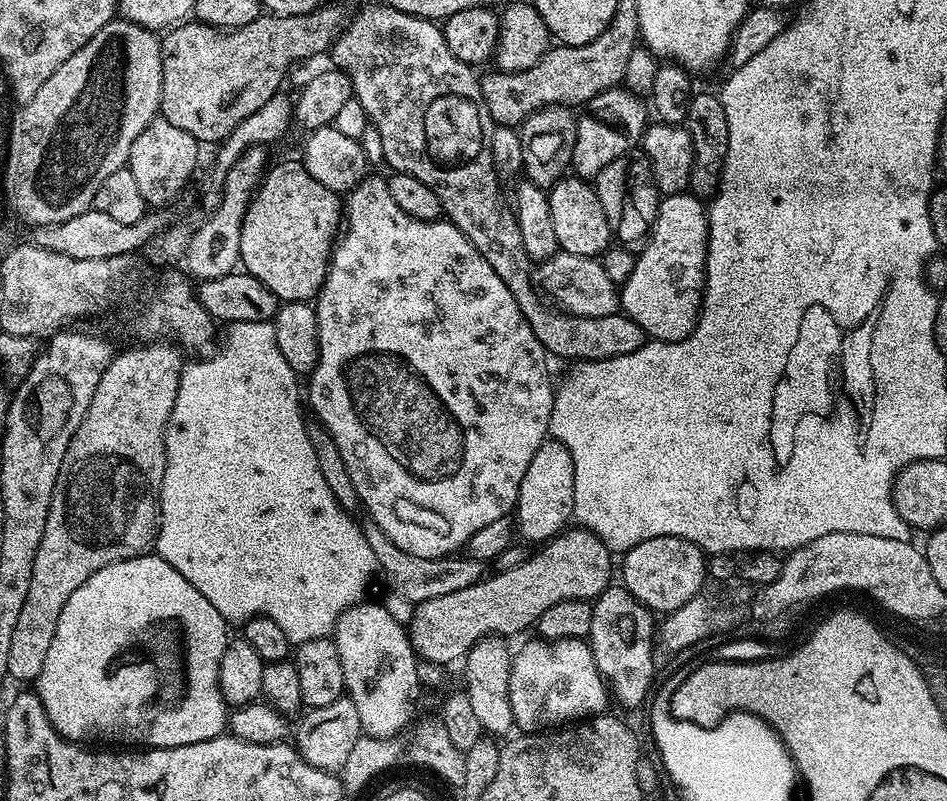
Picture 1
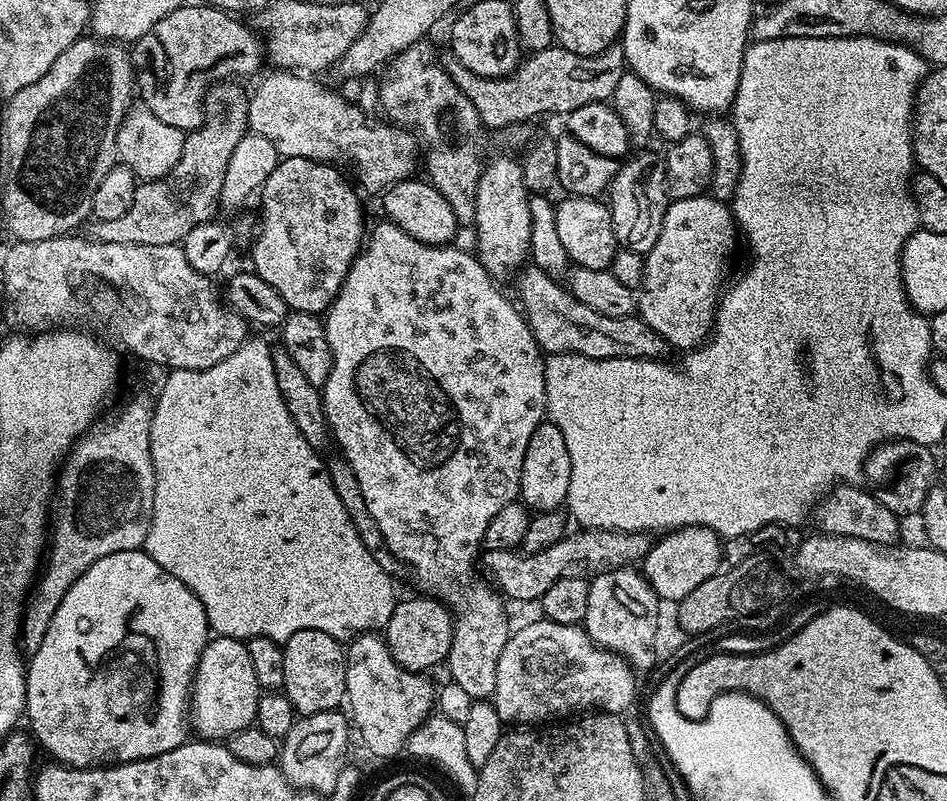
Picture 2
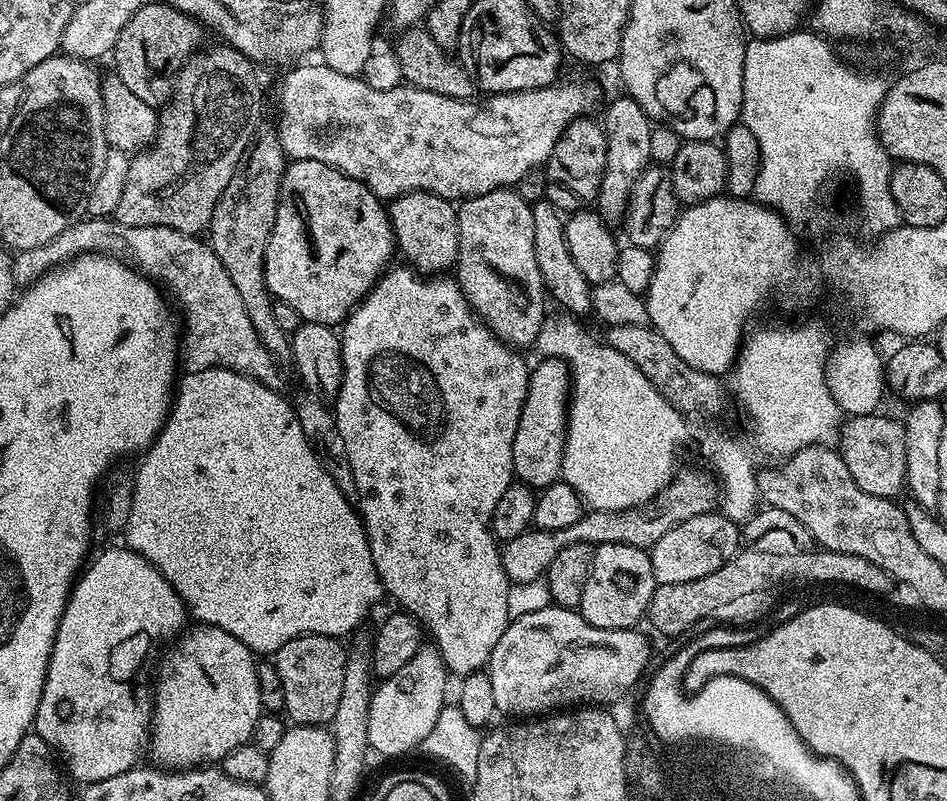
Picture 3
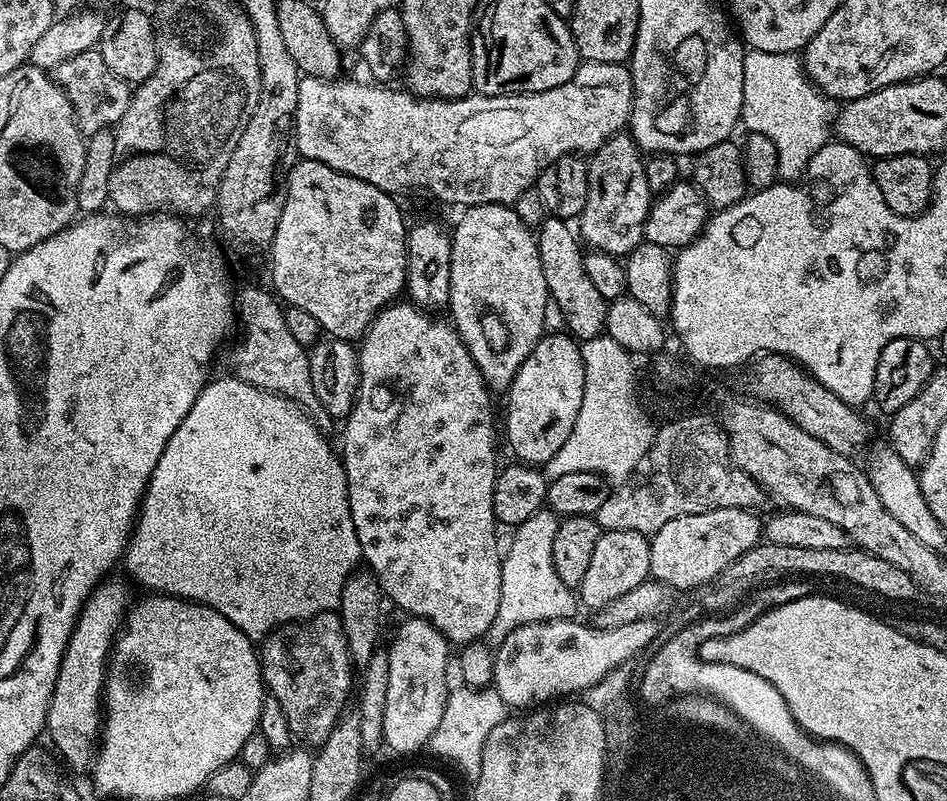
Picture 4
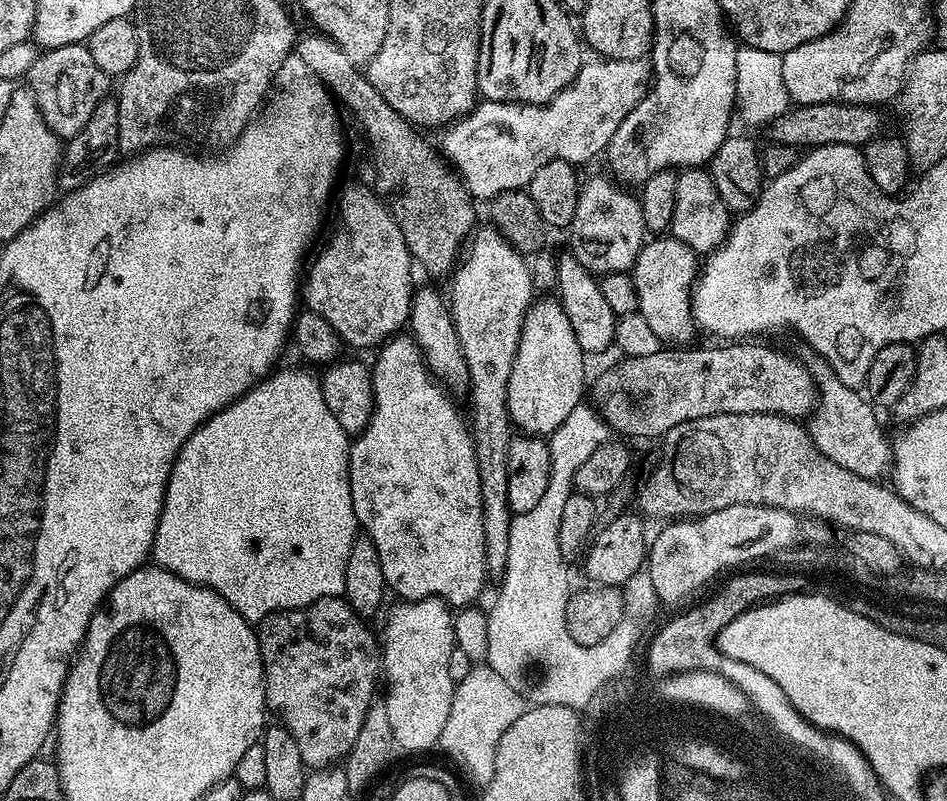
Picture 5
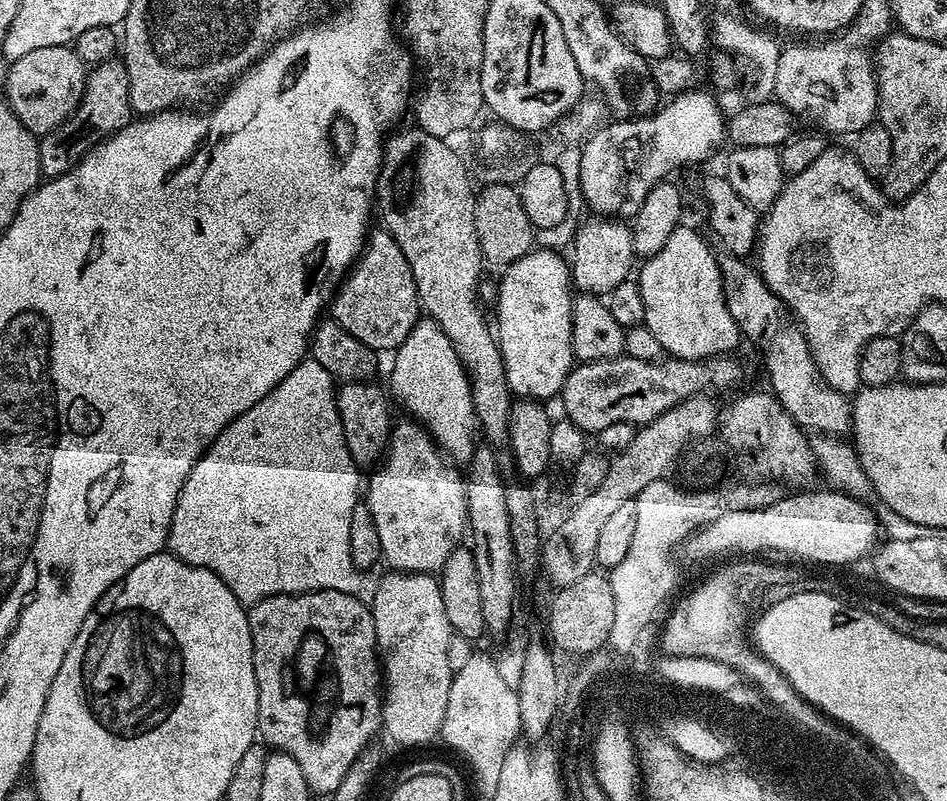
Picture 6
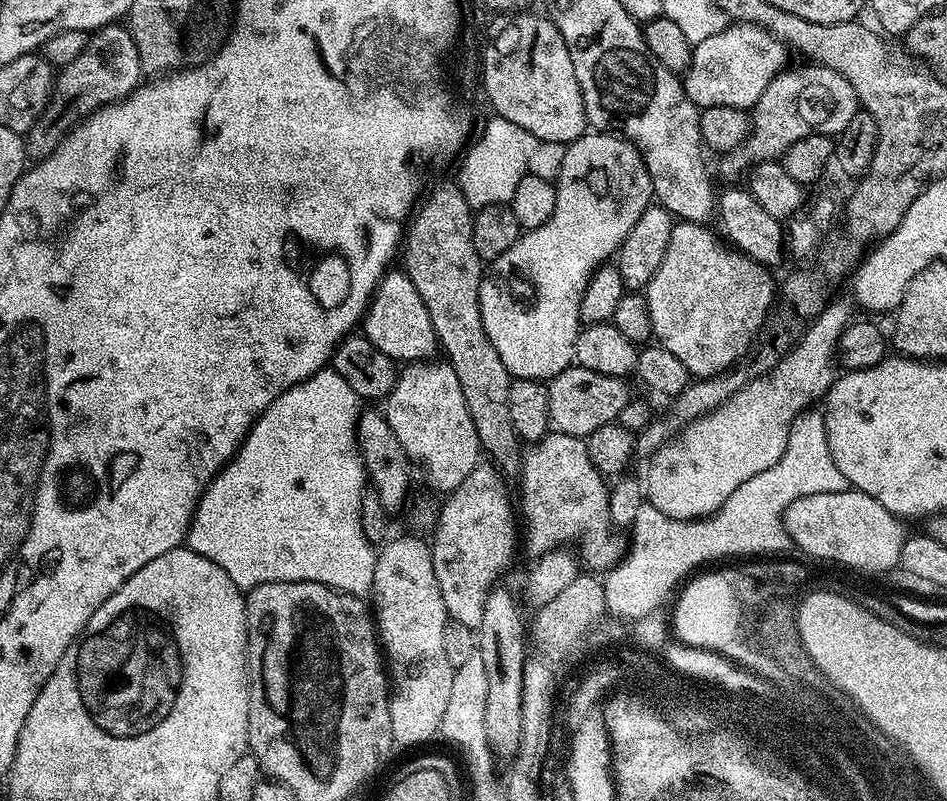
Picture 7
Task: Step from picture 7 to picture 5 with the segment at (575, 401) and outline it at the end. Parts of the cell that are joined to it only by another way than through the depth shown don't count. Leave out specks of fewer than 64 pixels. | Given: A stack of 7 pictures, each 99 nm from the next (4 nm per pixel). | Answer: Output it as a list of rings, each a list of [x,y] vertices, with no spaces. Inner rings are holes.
[[[720,342],[717,348],[684,346],[672,350],[676,352],[662,350],[658,354],[650,354],[650,358],[621,359],[621,364],[606,369],[597,378],[596,385],[593,388],[591,385],[591,403],[613,433],[655,438],[663,438],[671,428],[682,422],[714,414],[775,412],[794,421],[812,416],[817,405],[817,388],[811,367],[768,344],[756,343],[760,342]]]

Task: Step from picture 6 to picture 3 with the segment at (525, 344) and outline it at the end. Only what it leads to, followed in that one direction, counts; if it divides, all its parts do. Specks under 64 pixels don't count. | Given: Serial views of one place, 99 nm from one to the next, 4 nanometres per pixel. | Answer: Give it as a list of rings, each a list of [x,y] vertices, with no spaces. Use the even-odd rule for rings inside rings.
[[[544,358],[541,364],[531,369],[528,377],[528,391],[524,393],[524,405],[520,411],[518,430],[514,434],[514,473],[519,483],[527,484],[533,490],[543,490],[561,479],[560,467],[564,457],[564,447],[568,437],[568,410],[570,407],[570,389],[572,377],[567,364],[555,358]]]

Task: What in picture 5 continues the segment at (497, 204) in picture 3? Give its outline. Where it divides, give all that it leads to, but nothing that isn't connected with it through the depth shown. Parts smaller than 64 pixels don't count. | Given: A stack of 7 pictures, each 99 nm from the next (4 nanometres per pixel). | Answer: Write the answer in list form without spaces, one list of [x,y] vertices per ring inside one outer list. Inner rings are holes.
[[[480,226],[467,241],[466,255],[450,276],[450,311],[468,367],[466,396],[472,399],[470,427],[474,454],[478,458],[478,482],[482,482],[482,534],[486,538],[486,566],[492,578],[503,576],[506,570],[510,522],[514,515],[506,498],[506,454],[510,454],[510,442],[514,435],[514,425],[508,414],[508,383],[510,370],[514,370],[524,316],[534,300],[532,272],[527,262],[499,229]]]

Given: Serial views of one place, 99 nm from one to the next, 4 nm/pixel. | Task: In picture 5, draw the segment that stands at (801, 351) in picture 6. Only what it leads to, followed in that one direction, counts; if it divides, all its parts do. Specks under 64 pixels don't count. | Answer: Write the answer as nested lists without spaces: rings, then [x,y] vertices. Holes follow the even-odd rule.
[[[813,353],[810,359],[812,377],[817,388],[817,405],[806,427],[815,448],[843,469],[858,474],[864,480],[878,480],[889,473],[892,465],[892,446],[876,415],[872,402],[859,390],[846,386],[838,374],[820,355]]]

